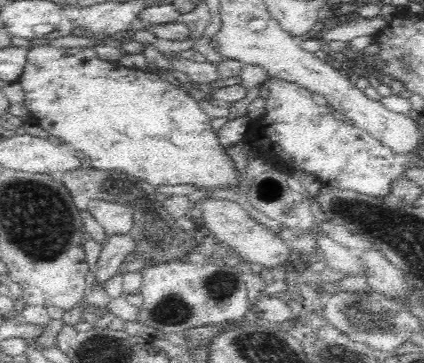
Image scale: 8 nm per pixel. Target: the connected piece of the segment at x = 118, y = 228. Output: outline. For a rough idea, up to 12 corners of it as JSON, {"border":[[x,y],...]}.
{"border":[[90,200],[88,213],[108,236],[128,234],[134,210]]}

